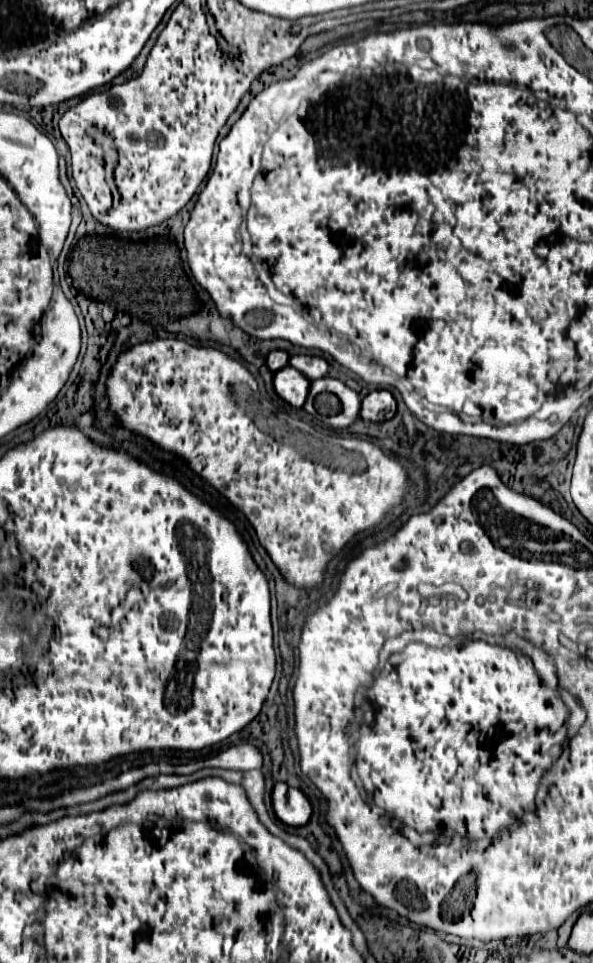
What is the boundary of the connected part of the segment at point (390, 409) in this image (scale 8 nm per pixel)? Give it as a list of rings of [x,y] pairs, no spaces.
[[[373,390],[363,402],[361,402],[361,412],[359,416],[369,422],[385,422],[395,416],[397,404],[391,392],[387,390]]]

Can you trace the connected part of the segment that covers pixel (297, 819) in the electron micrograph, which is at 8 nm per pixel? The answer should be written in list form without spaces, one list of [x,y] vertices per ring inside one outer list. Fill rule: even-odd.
[[[279,782],[273,786],[273,810],[275,816],[287,826],[305,826],[311,818],[311,804],[299,788],[289,788]]]

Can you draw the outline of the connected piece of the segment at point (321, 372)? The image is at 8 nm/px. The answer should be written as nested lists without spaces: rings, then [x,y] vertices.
[[[303,354],[291,356],[289,366],[299,370],[309,380],[317,380],[317,378],[323,378],[327,374],[327,362],[323,358],[317,358],[317,356],[303,356]]]

